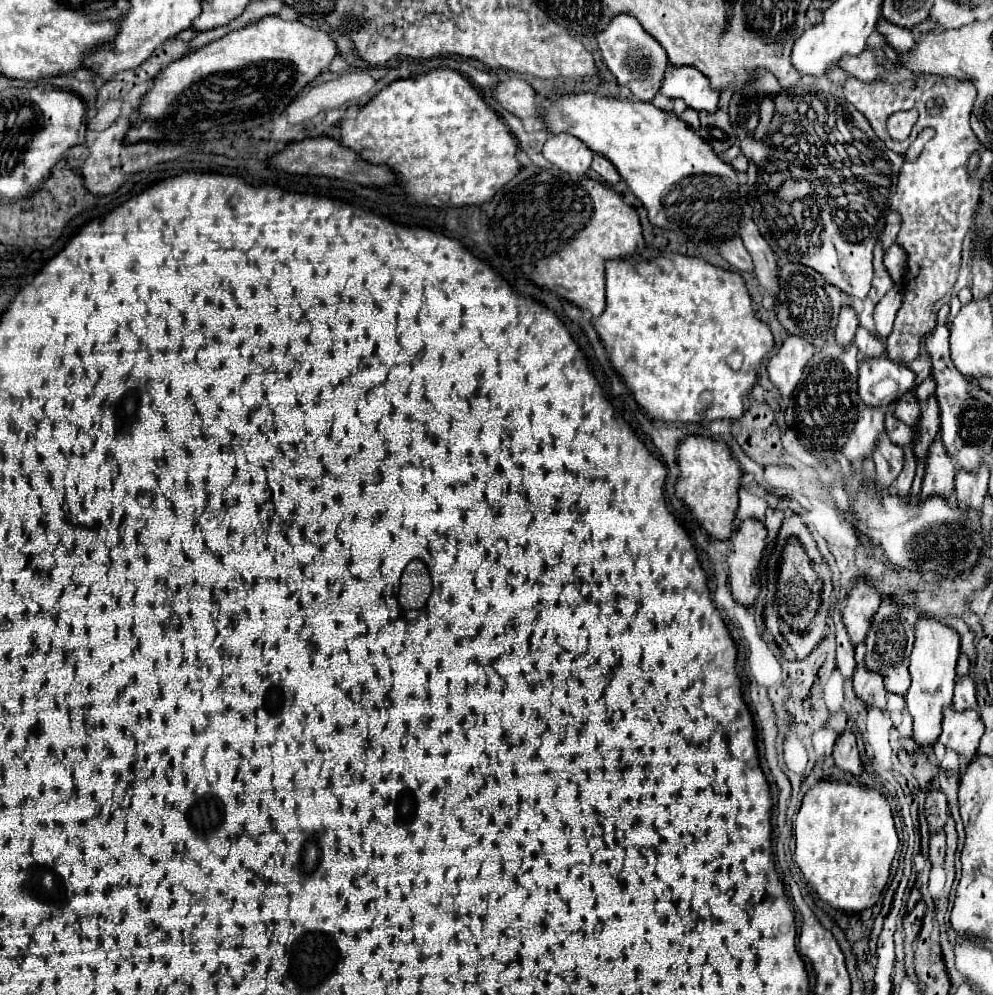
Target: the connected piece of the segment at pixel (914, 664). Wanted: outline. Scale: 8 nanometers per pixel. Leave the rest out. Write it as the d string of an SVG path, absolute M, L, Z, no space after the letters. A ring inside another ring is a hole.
M922 616L916 622L916 642L910 654L910 676L912 686L906 694L908 712L914 720L914 742L922 748L934 746L940 736L942 726L942 712L944 708L952 706L952 688L956 682L956 660L960 656L960 638L958 634L932 620L930 616Z

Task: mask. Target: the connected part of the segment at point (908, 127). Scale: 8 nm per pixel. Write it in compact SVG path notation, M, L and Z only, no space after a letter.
M914 109L892 114L887 120L887 129L892 139L897 142L904 141L910 135L918 116Z

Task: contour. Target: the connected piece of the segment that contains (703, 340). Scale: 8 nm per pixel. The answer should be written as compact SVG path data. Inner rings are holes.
M662 254L650 261L610 260L606 264L606 310L596 318L594 328L610 350L612 366L632 390L636 402L650 418L668 424L742 418L746 400L758 382L758 368L764 356L774 350L770 326L754 316L752 298L742 276L682 254ZM732 352L744 356L738 370L732 370L726 362Z

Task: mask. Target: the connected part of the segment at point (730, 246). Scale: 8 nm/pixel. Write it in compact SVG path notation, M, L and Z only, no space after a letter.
M732 238L730 242L724 242L720 246L720 254L726 258L726 262L730 266L734 266L740 272L752 272L754 270L754 262L750 252L744 248L740 238Z

